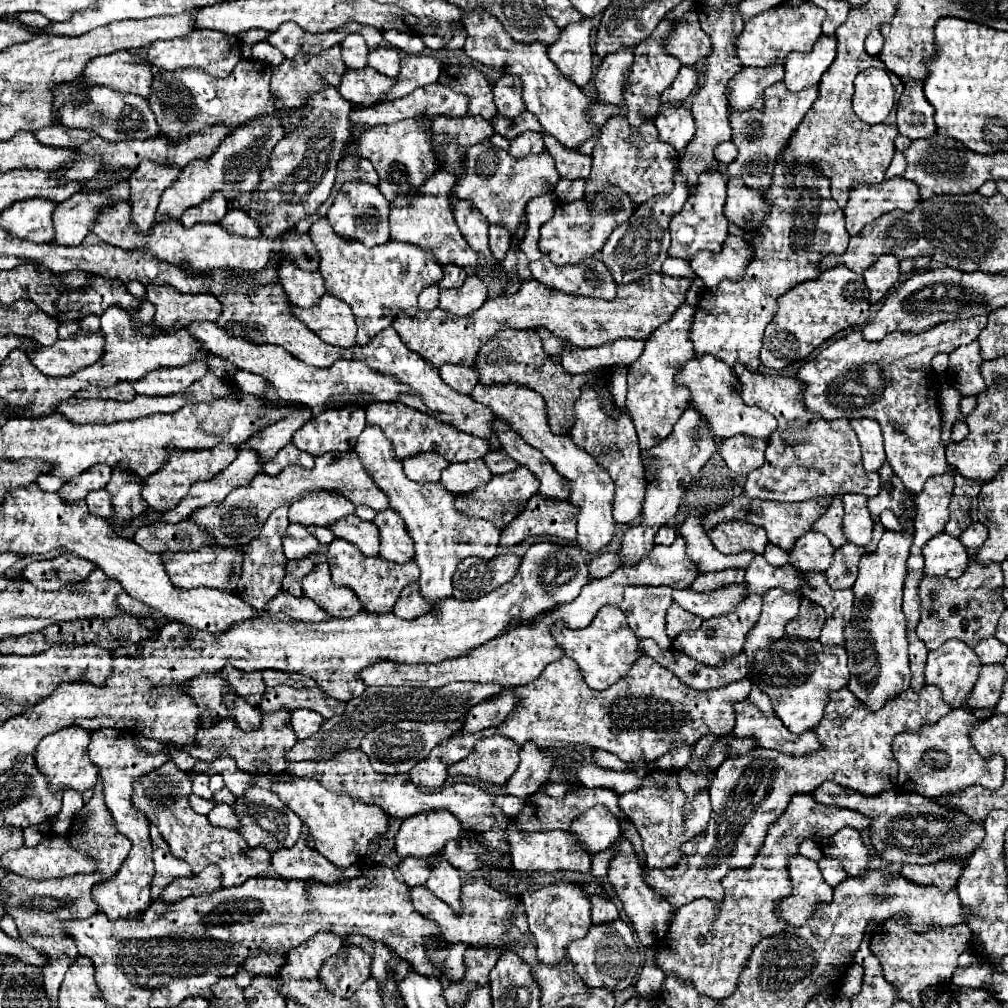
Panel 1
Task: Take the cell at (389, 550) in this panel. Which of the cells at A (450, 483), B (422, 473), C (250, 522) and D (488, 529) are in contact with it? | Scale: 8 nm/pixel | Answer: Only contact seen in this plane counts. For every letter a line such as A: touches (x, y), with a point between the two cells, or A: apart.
A: apart
B: apart
C: touches (384, 510)
D: touches (407, 530)

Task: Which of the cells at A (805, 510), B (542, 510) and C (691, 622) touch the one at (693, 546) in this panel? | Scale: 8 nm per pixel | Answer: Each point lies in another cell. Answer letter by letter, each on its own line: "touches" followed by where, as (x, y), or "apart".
A: touches (703, 525)
B: apart
C: apart

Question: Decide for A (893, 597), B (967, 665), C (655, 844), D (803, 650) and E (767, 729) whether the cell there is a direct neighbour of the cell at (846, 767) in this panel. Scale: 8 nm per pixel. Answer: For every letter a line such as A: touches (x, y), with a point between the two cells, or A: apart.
A: touches (867, 705)
B: touches (940, 694)
C: touches (689, 839)
D: touches (827, 703)
E: touches (793, 755)

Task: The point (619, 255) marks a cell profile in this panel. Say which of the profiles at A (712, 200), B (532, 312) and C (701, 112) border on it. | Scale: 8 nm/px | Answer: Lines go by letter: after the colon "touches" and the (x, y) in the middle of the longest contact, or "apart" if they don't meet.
A: touches (669, 225)
B: touches (640, 278)
C: touches (684, 182)

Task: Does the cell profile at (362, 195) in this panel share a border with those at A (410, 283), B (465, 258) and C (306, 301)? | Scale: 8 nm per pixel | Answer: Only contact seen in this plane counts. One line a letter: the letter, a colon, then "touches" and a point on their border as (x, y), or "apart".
A: touches (353, 237)
B: touches (389, 221)
C: apart

